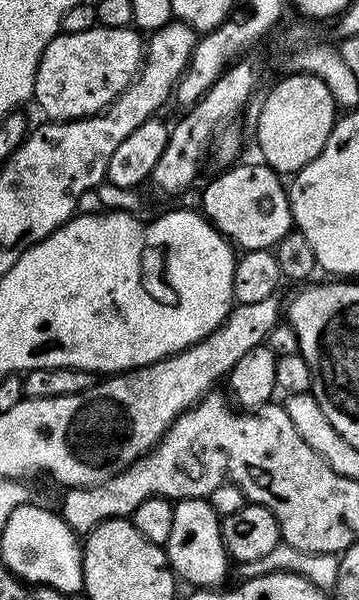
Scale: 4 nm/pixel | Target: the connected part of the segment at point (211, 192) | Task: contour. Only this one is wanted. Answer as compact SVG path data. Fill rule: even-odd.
M266 162L259 164L236 163L228 167L220 174L216 180L211 180L207 184L207 189L201 192L201 212L208 220L214 224L215 229L222 236L227 237L232 245L238 246L243 250L256 252L262 248L268 250L274 249L275 245L281 242L293 230L293 221L291 219L291 198L288 189L281 181L280 173L270 168Z

